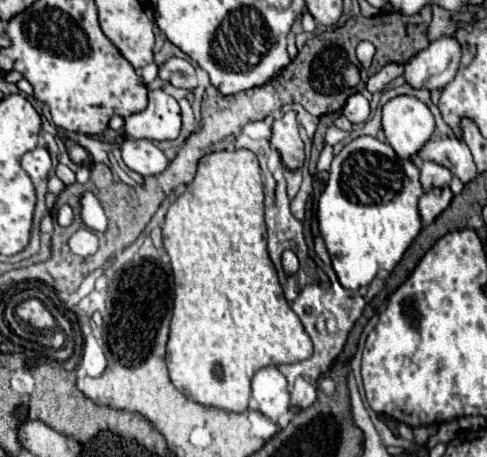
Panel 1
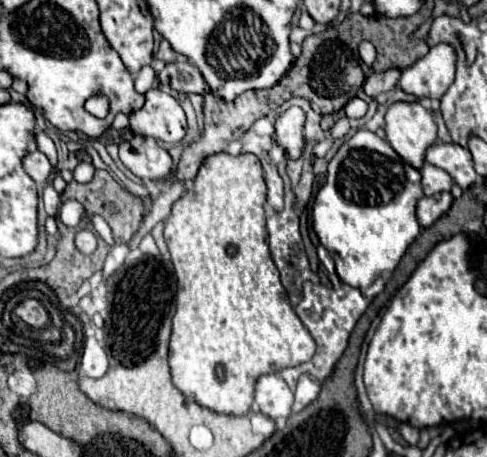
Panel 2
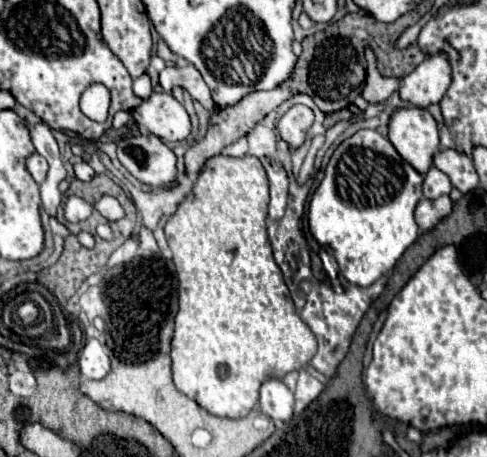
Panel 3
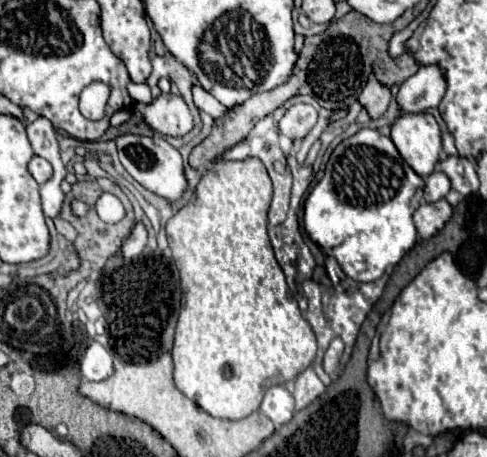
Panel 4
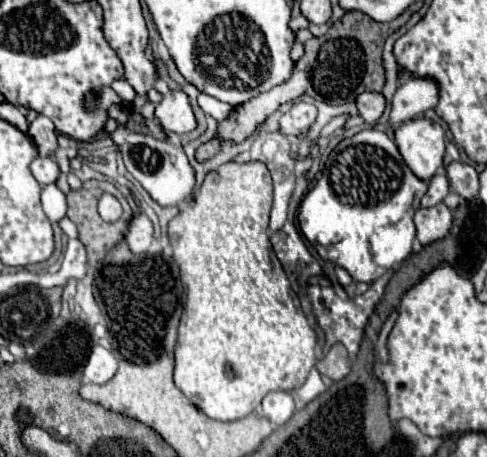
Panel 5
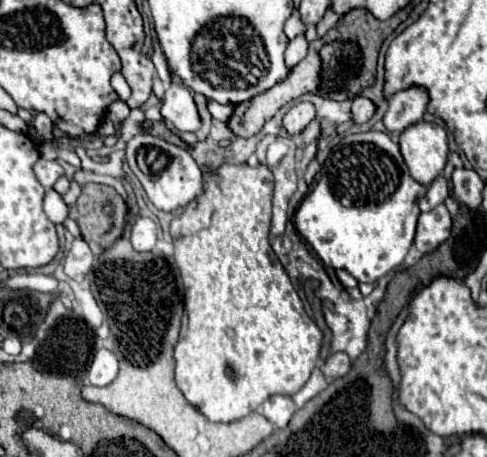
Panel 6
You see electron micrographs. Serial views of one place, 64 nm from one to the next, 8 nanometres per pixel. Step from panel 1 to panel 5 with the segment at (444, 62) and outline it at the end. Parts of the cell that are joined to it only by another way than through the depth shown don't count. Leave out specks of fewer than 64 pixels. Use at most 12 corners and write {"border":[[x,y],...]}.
{"border":[[418,76],[402,82],[392,98],[392,126],[438,104],[440,86]]}

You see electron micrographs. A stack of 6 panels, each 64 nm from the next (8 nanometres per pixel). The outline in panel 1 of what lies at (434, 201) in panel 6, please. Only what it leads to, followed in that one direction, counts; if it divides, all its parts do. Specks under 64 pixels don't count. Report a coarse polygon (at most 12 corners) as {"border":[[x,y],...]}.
{"border":[[432,160],[420,166],[420,184],[428,192],[448,186],[452,172]]}

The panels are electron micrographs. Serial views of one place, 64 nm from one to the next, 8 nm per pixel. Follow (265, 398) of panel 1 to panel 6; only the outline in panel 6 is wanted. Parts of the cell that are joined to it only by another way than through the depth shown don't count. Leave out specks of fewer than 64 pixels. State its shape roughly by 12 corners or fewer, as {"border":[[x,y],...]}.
{"border":[[274,394],[262,404],[278,428],[290,422],[296,404],[286,394]]}

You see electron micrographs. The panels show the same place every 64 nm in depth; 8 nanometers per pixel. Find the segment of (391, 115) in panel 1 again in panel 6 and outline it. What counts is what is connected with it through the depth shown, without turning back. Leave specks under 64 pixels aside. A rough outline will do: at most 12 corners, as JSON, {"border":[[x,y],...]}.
{"border":[[416,122],[398,136],[414,180],[430,184],[448,156],[446,132]]}

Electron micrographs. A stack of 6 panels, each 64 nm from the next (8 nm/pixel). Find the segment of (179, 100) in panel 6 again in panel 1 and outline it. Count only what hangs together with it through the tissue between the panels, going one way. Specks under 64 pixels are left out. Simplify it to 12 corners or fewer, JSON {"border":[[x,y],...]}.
{"border":[[150,90],[148,108],[124,118],[124,138],[174,140],[178,102]]}

